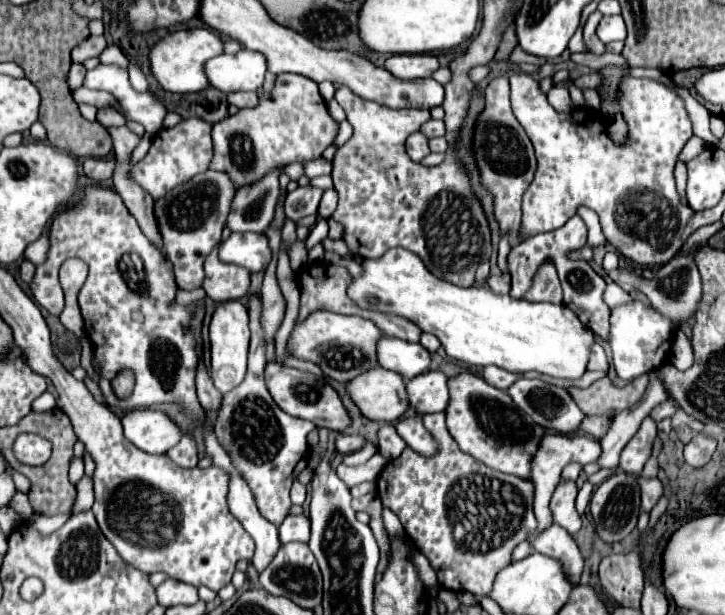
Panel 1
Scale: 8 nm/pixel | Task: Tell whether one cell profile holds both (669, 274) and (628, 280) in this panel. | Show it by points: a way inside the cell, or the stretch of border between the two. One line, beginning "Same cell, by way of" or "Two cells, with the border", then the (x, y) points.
Same cell, by way of (647, 283)

